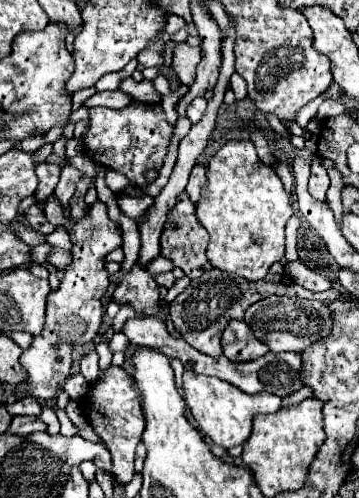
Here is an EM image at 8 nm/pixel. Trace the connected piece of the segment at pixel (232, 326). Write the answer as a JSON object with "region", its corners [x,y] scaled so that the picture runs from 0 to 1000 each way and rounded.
{"region":[[[643,645],[616,677],[621,709],[638,725],[699,725],[738,713],[749,701],[710,677],[699,677],[682,645]]]}

